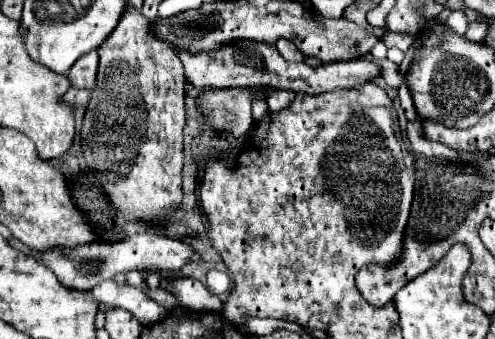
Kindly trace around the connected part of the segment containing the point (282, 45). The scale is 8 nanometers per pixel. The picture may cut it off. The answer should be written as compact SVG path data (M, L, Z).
M279 39L279 43L277 43L275 47L277 47L277 51L283 55L283 59L287 59L287 61L303 63L303 59L305 59L305 55L303 55L301 51L297 51L297 47L291 45L291 43L285 41L285 39Z

